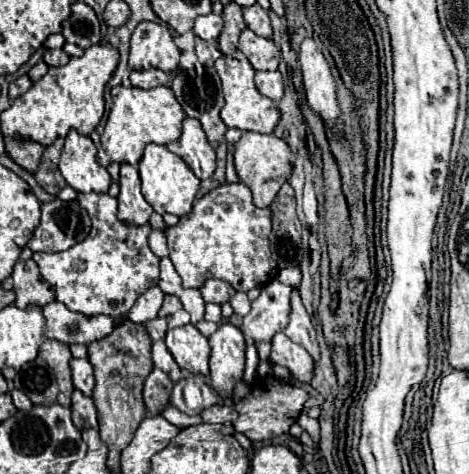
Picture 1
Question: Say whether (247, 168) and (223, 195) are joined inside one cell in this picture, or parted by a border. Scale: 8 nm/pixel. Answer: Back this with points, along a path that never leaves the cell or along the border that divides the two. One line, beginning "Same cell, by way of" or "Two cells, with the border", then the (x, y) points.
Two cells, with the border (239, 179), (242, 182), (244, 182), (246, 186), (250, 187), (254, 199), (254, 204), (258, 206), (258, 208), (270, 207)

